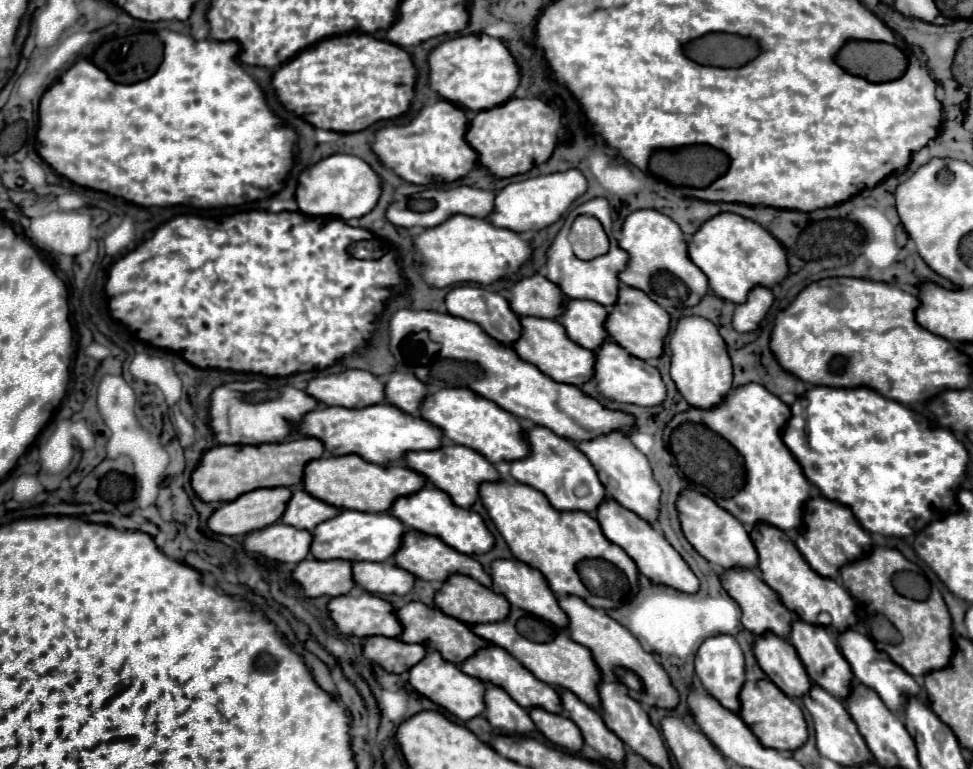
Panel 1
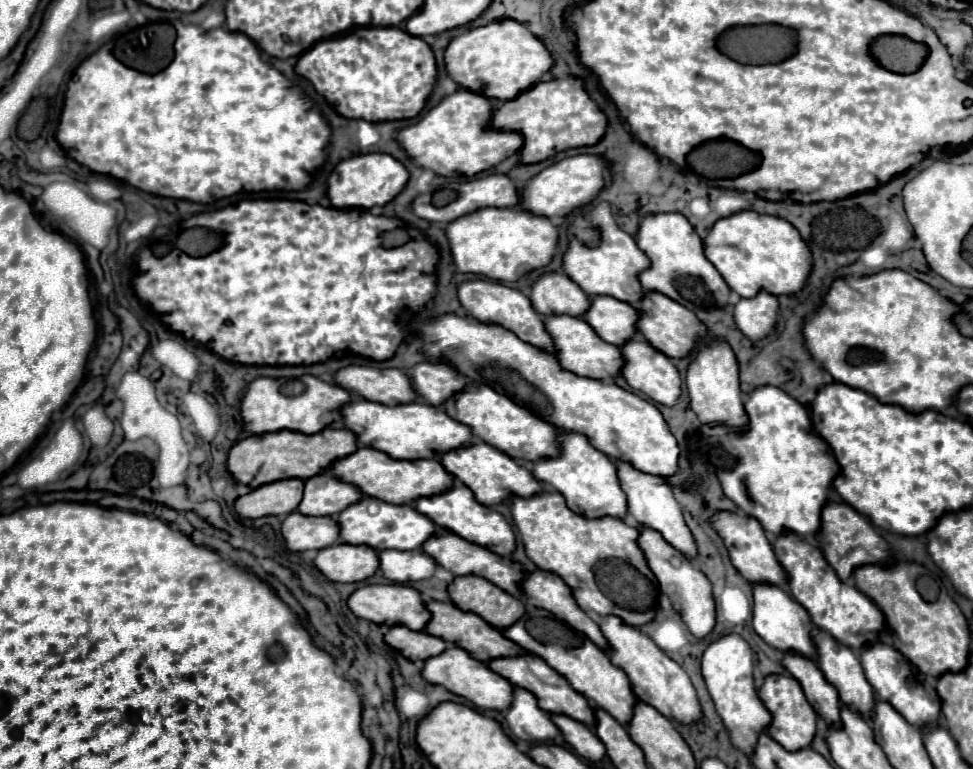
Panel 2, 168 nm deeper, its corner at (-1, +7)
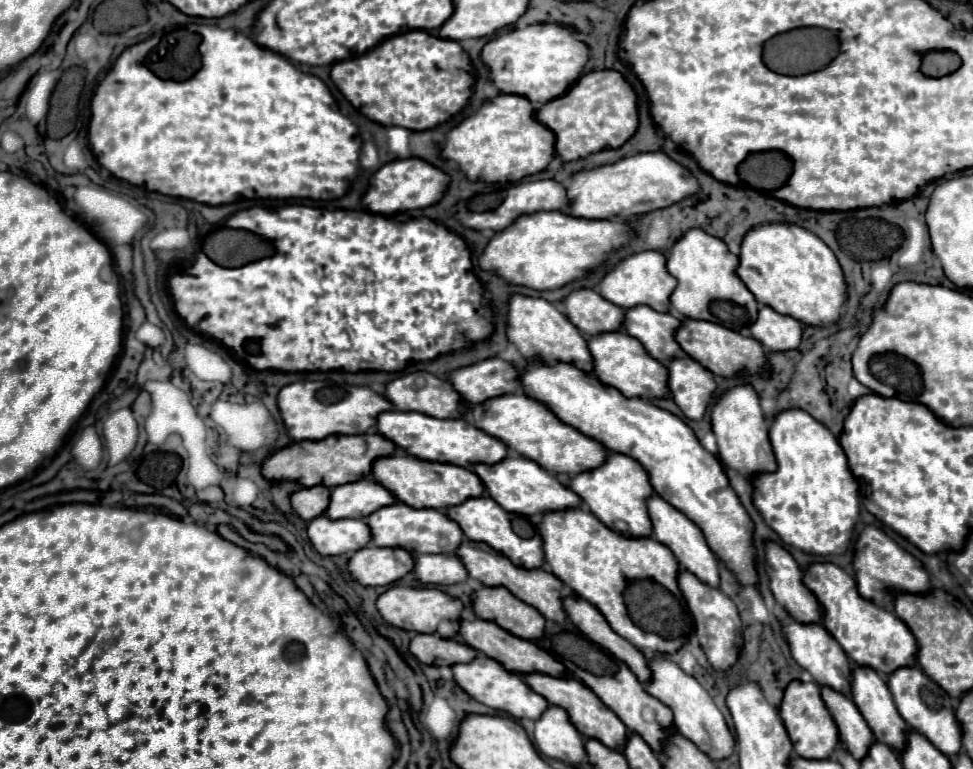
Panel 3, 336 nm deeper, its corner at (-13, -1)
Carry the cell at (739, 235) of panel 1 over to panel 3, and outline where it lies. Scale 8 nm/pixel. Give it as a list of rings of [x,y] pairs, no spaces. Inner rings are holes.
[[[765,223],[753,227],[741,243],[737,275],[759,303],[769,305],[777,313],[795,317],[797,321],[813,327],[825,327],[837,323],[841,317],[841,307],[847,301],[845,275],[833,251],[829,251],[829,247],[825,247],[825,243],[821,243],[821,239],[817,239],[817,235],[813,235],[811,231],[805,231],[803,227],[789,223]]]

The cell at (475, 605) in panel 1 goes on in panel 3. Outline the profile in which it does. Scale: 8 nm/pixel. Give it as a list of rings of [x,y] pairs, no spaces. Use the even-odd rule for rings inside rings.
[[[483,587],[473,593],[473,609],[485,621],[495,621],[505,631],[537,641],[545,631],[545,617],[531,605],[521,603],[505,587]]]

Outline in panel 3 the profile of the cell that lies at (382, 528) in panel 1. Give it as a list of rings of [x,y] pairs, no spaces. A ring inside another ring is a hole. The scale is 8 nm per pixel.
[[[393,503],[389,507],[381,507],[371,513],[367,525],[373,531],[373,545],[377,547],[403,547],[409,553],[455,553],[461,545],[463,531],[461,527],[443,511],[439,509],[415,509],[405,503]]]

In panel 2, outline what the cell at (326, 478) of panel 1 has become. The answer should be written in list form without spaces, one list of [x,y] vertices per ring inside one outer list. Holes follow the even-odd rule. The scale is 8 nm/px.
[[[359,447],[355,453],[337,459],[329,469],[339,481],[355,485],[363,495],[381,499],[393,505],[409,505],[419,497],[429,497],[443,493],[453,485],[453,477],[443,469],[437,459],[417,459],[417,461],[397,461],[377,451],[373,447]]]

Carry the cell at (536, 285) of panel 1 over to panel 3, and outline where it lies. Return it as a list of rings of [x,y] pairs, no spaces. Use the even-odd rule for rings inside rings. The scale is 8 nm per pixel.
[[[595,289],[573,291],[563,303],[565,315],[585,337],[619,331],[621,319],[625,319],[625,311],[607,299],[601,299]]]

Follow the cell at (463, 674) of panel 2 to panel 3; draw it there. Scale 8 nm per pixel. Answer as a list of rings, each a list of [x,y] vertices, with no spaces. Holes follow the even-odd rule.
[[[479,655],[471,663],[453,665],[453,675],[455,675],[455,681],[459,683],[459,687],[465,689],[475,701],[479,701],[487,707],[499,709],[499,711],[507,711],[515,719],[527,717],[527,719],[537,721],[541,717],[541,711],[545,711],[545,707],[549,707],[549,701],[545,697],[541,697],[539,693],[535,693],[521,679],[521,675],[507,671],[505,667],[501,667],[495,659],[489,659],[487,655]]]

